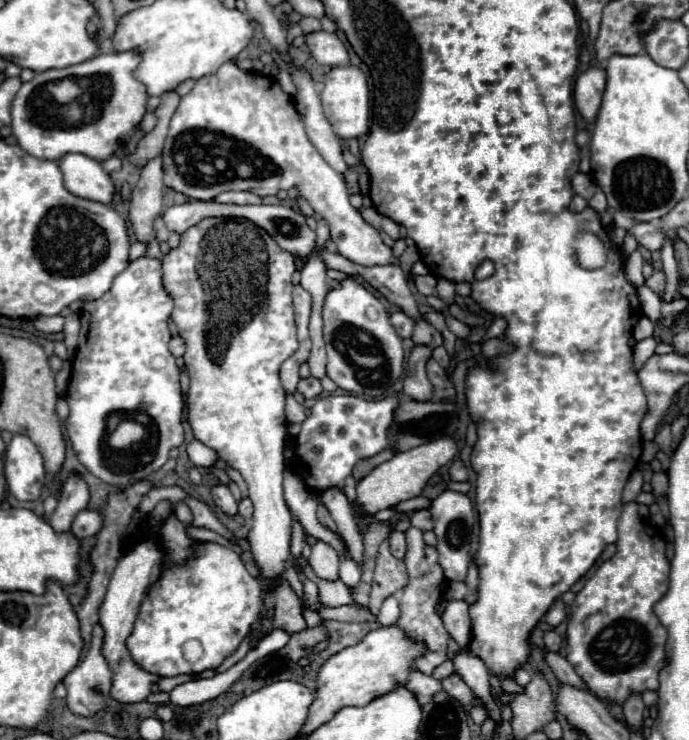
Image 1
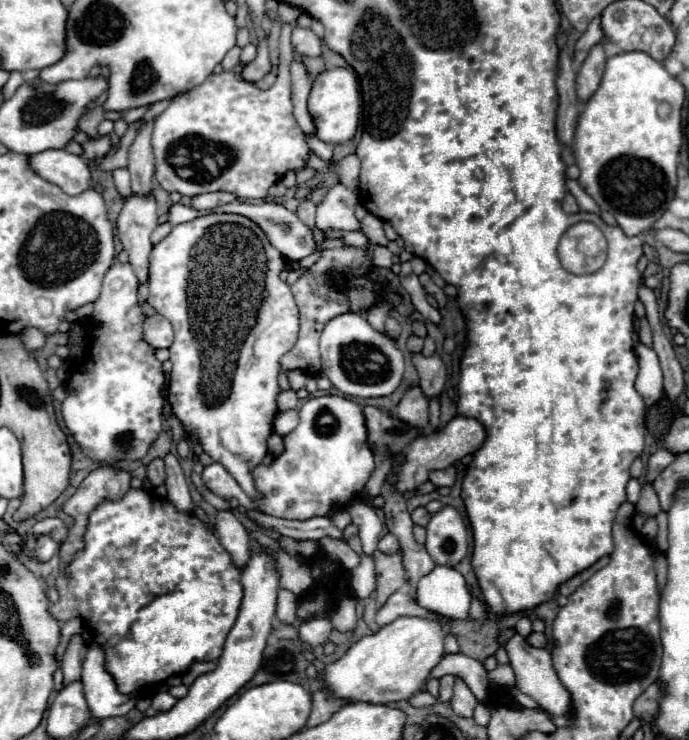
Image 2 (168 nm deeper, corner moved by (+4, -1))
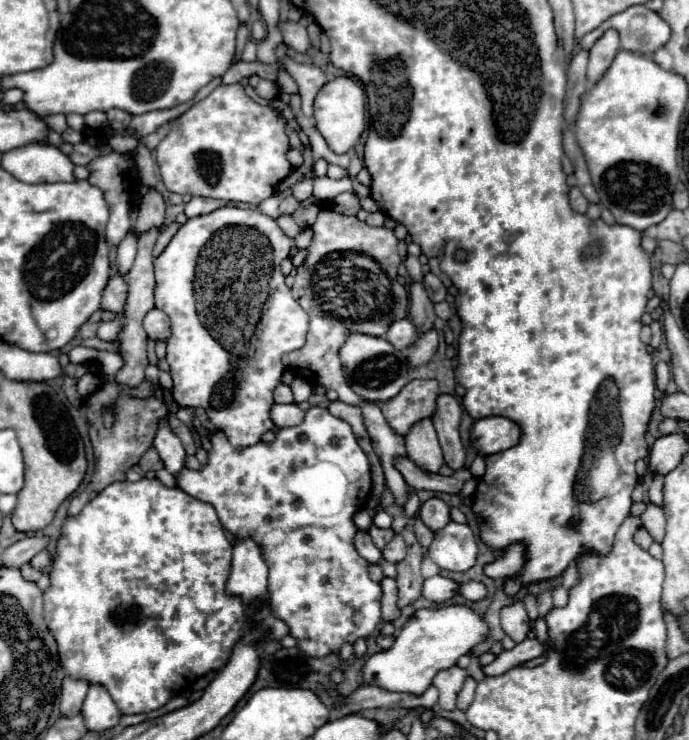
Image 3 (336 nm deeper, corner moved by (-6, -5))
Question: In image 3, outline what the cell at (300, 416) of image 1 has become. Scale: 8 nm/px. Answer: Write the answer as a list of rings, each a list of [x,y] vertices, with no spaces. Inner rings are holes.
[[[280,382],[276,388],[274,388],[274,402],[278,404],[292,404],[294,398],[292,398],[292,390],[288,384]]]

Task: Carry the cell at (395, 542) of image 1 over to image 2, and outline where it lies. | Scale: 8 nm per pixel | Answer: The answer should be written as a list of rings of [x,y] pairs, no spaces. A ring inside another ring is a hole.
[[[386,534],[380,544],[378,544],[378,550],[386,552],[386,554],[396,554],[400,550],[400,544],[398,544],[398,538],[394,534]]]

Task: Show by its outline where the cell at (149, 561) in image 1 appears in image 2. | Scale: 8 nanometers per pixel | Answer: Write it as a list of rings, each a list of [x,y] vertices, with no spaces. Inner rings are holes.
[[[98,642],[88,646],[82,668],[82,684],[92,716],[98,720],[110,716],[126,716],[140,698],[140,692],[124,694],[118,690],[114,676],[106,670],[106,654]]]

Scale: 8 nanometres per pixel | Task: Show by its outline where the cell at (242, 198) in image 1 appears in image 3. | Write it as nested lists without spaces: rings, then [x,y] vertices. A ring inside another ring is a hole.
[[[196,196],[192,198],[186,208],[184,208],[184,214],[186,218],[196,218],[196,216],[202,216],[202,214],[208,214],[216,208],[222,208],[226,202],[222,200],[214,200],[214,198],[202,198],[202,196]]]

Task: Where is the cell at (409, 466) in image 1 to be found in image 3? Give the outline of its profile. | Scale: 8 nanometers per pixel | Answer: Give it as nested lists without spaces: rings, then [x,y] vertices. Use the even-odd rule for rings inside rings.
[[[488,416],[474,424],[472,440],[480,454],[496,454],[520,442],[520,426],[506,416]]]

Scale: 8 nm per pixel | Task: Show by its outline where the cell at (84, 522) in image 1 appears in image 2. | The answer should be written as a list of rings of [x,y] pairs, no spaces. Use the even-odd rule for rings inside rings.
[[[44,518],[44,520],[36,522],[30,532],[34,532],[34,534],[50,534],[58,542],[66,540],[66,536],[68,536],[68,528],[60,518]]]

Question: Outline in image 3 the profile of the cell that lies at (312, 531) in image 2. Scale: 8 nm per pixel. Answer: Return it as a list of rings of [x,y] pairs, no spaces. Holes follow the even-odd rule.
[[[358,532],[356,538],[354,538],[354,544],[356,544],[356,550],[360,552],[362,558],[366,558],[370,564],[380,564],[382,560],[382,552],[376,548],[376,544],[370,540],[368,532]]]

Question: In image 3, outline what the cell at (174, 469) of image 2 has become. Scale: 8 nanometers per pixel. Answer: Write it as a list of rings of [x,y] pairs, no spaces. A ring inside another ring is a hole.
[[[160,420],[160,424],[158,424],[158,432],[154,436],[154,448],[158,450],[158,454],[160,454],[162,462],[164,462],[164,468],[170,474],[176,476],[184,468],[186,452],[182,448],[180,438],[172,432],[172,428],[168,426],[166,420]]]

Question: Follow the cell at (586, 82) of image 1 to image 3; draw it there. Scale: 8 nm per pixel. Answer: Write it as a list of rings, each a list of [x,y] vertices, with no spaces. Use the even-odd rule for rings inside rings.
[[[612,30],[604,32],[596,40],[596,44],[590,48],[590,58],[588,58],[588,80],[592,84],[600,80],[600,76],[610,68],[618,50],[620,50],[620,38]]]

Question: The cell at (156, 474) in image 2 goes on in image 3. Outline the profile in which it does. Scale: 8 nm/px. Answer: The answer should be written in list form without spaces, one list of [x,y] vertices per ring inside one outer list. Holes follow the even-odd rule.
[[[148,448],[148,452],[144,452],[144,456],[140,458],[138,466],[144,472],[148,472],[148,470],[160,470],[162,468],[162,460],[160,460],[160,456],[158,456],[158,452],[154,448]]]

